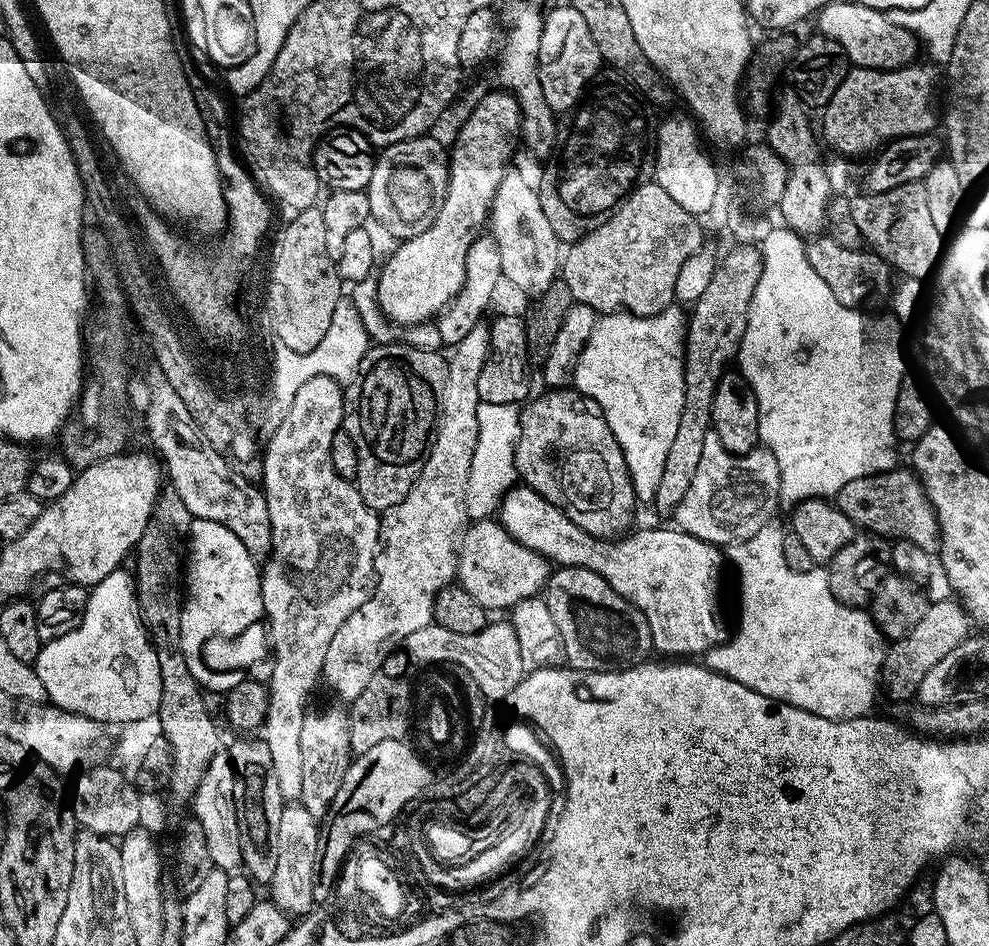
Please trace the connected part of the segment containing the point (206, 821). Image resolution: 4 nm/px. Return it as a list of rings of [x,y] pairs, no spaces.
[[[218,754],[210,762],[198,790],[192,795],[190,807],[195,823],[200,825],[206,838],[206,850],[210,850],[213,869],[229,874],[237,871],[243,865],[242,850],[244,842],[240,839],[236,803],[234,802],[235,772],[232,769],[231,758],[228,754]]]

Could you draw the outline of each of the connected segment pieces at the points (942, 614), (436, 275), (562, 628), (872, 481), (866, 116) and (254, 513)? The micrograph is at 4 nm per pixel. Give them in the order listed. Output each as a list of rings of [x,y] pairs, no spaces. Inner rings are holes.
[[[959,599],[936,600],[927,605],[922,618],[900,640],[891,641],[884,654],[884,664],[880,668],[880,684],[896,700],[912,700],[922,678],[932,666],[942,662],[950,650],[967,640],[970,635],[970,621],[960,606]]]
[[[507,90],[499,91],[477,99],[450,147],[448,185],[434,222],[422,234],[397,243],[392,257],[379,265],[375,277],[376,300],[381,312],[397,326],[431,321],[464,286],[466,254],[489,219],[492,199],[510,167],[512,143],[515,140],[517,143],[520,136],[520,107],[516,97]]]
[[[557,567],[555,571],[548,577],[546,591],[542,598],[550,606],[550,615],[554,618],[554,623],[558,626],[558,634],[562,634],[562,646],[564,647],[564,658],[567,667],[577,668],[583,672],[621,672],[624,668],[633,668],[635,664],[641,663],[645,659],[647,652],[653,651],[652,635],[650,634],[650,626],[646,622],[646,618],[639,612],[636,607],[628,600],[622,600],[620,595],[609,586],[598,574],[594,574],[594,570],[586,570],[585,568],[566,568]]]
[[[897,466],[888,472],[854,478],[854,482],[846,482],[846,486],[836,493],[834,503],[857,529],[865,533],[883,536],[892,542],[909,540],[930,553],[935,553],[940,547],[936,515],[932,513],[924,496],[924,487],[911,467]]]
[[[926,64],[901,65],[894,70],[849,69],[822,110],[822,130],[836,153],[851,156],[895,138],[931,133],[938,124],[934,116],[936,68]]]
[[[156,366],[150,368],[149,372],[142,373],[137,380],[127,381],[128,398],[133,409],[144,408],[148,440],[156,447],[155,455],[162,461],[167,479],[168,476],[172,479],[171,491],[182,498],[182,506],[190,510],[193,518],[226,526],[230,534],[238,534],[238,542],[246,546],[249,554],[257,558],[267,557],[272,551],[272,535],[270,510],[266,510],[263,491],[227,465],[222,454],[210,446],[202,430],[194,424],[183,398],[174,392],[166,374]]]

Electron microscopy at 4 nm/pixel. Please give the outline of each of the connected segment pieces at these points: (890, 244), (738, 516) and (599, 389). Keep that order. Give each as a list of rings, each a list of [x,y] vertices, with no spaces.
[[[923,183],[895,186],[882,193],[865,191],[861,195],[853,198],[848,212],[853,226],[865,240],[863,243],[882,257],[889,269],[897,268],[901,277],[927,281],[928,275],[941,267],[946,240],[930,218]]]
[[[709,434],[702,446],[702,456],[698,461],[692,484],[686,490],[685,497],[678,502],[674,513],[674,524],[681,532],[690,534],[699,540],[705,540],[707,544],[731,546],[758,534],[760,527],[769,519],[768,500],[775,501],[779,495],[778,462],[774,462],[774,454],[770,454],[768,448],[757,446],[744,456],[736,456],[733,452],[724,449],[722,442],[718,442],[715,434]]]
[[[669,306],[653,316],[639,316],[625,310],[601,315],[574,369],[574,387],[600,407],[600,415],[621,447],[632,489],[640,502],[652,502],[655,498],[663,463],[677,433],[678,418],[682,411],[686,316],[679,311],[679,307]]]

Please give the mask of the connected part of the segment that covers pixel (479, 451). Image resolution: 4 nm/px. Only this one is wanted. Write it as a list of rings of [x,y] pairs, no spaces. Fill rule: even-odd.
[[[481,401],[477,414],[479,424],[478,445],[470,464],[466,484],[465,515],[471,521],[489,519],[498,509],[505,492],[517,481],[515,451],[520,436],[519,407],[510,403],[486,403]]]

